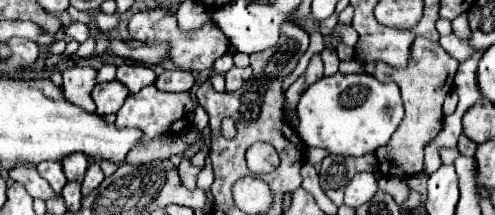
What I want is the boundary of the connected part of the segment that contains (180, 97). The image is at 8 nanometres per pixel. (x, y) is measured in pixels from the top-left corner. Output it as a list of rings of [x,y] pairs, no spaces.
[[[149,85],[141,89],[135,95],[129,95],[125,105],[117,113],[117,129],[125,127],[137,127],[143,137],[139,139],[141,145],[147,145],[151,139],[159,135],[179,135],[181,131],[185,133],[193,125],[193,115],[195,115],[195,101],[189,93],[165,93],[159,91],[155,85]]]

